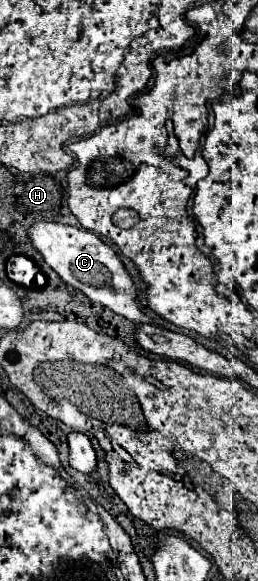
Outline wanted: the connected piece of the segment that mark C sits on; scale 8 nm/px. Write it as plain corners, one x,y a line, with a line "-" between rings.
41,219
41,221
31,223
31,227
27,229
27,235
29,235
33,247
41,253
43,261
67,285
83,291
91,301
101,303
103,307
109,307
111,311
115,311
121,317
127,317
133,323
153,323
139,309
135,287
133,287
131,277
129,277
127,269
123,267
121,259
95,233
81,229
81,227
71,227
71,225
63,225
57,221

